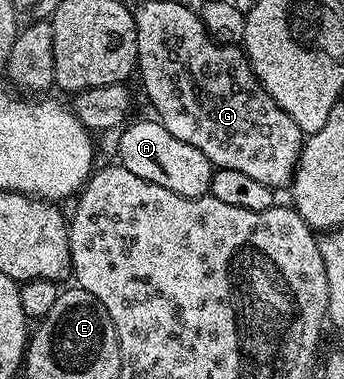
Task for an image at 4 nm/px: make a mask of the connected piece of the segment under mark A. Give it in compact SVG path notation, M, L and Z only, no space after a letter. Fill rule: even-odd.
M157 120L132 122L121 131L123 134L118 138L117 161L121 166L128 168L132 176L160 184L160 188L168 188L168 192L176 192L185 198L205 198L209 195L214 170L208 156L204 156L200 148L192 148L192 144L176 140L176 136L172 136L172 132L168 132L168 128L164 128Z

